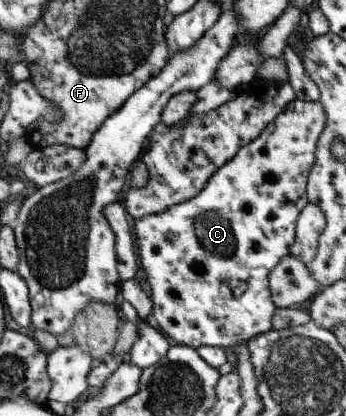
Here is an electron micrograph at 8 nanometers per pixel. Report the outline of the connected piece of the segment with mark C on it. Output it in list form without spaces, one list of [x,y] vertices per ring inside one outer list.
[[[291,100],[285,107],[268,123],[260,134],[248,144],[240,147],[236,154],[227,160],[206,181],[202,190],[191,199],[180,204],[173,204],[162,212],[152,213],[148,216],[133,218],[132,231],[136,240],[136,256],[140,260],[140,266],[144,270],[146,280],[150,286],[151,314],[160,328],[160,332],[173,344],[196,348],[201,345],[210,347],[230,347],[240,344],[258,334],[271,330],[272,313],[275,305],[272,303],[269,290],[269,272],[283,256],[289,254],[289,246],[293,243],[295,235],[295,222],[301,208],[309,202],[306,196],[306,177],[309,175],[311,166],[315,161],[314,151],[318,135],[322,132],[325,123],[325,112],[321,104],[316,102],[304,102],[303,100]]]

